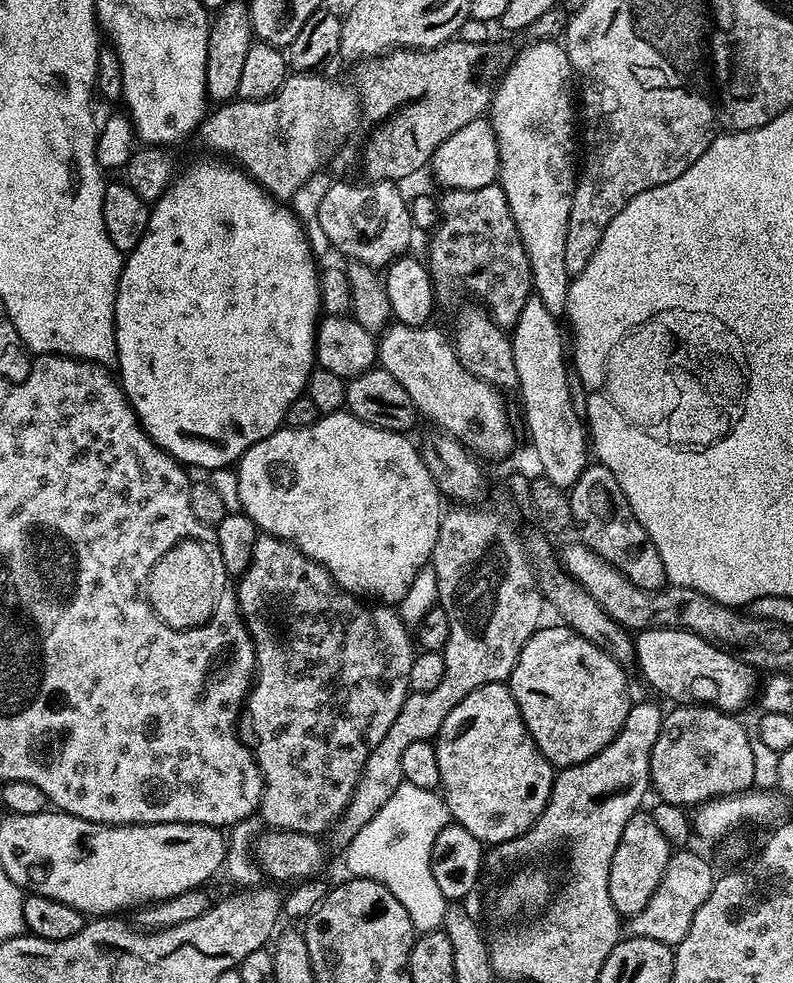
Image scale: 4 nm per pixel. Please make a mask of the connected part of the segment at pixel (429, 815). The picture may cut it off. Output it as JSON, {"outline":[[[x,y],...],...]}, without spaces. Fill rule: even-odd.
{"outline":[[[403,783],[398,786],[398,790],[394,790],[394,794],[390,794],[390,802],[386,802],[386,806],[382,806],[382,810],[378,810],[378,814],[374,814],[374,818],[370,818],[370,822],[366,822],[366,826],[362,826],[358,834],[354,834],[354,838],[342,852],[344,864],[348,867],[347,875],[358,880],[373,880],[386,886],[386,890],[390,890],[390,894],[394,894],[394,898],[402,902],[406,914],[410,914],[413,929],[420,934],[437,931],[443,925],[444,915],[450,907],[450,902],[434,883],[434,874],[430,870],[434,840],[448,823],[448,805],[436,792],[418,790],[418,786]]]}

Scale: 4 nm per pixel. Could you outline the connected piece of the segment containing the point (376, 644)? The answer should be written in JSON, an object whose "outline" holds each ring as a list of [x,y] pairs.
{"outline":[[[267,534],[257,535],[254,542],[254,554],[252,555],[252,561],[247,570],[240,575],[238,583],[240,584],[236,588],[236,604],[241,616],[246,618],[246,632],[247,635],[254,642],[254,650],[256,651],[256,671],[254,673],[254,683],[251,685],[250,691],[246,697],[246,716],[252,719],[252,728],[256,731],[257,744],[254,744],[254,755],[256,757],[256,765],[260,767],[261,774],[264,775],[264,793],[260,799],[260,807],[258,809],[259,819],[264,819],[269,829],[277,832],[301,832],[307,836],[319,837],[320,832],[327,833],[329,829],[335,825],[336,821],[344,815],[346,806],[350,802],[350,798],[354,794],[354,790],[358,786],[360,781],[360,775],[362,774],[364,767],[366,766],[366,760],[370,758],[370,754],[378,742],[382,742],[382,738],[386,738],[386,730],[390,730],[390,725],[394,723],[394,718],[398,718],[398,710],[402,710],[402,702],[406,702],[406,698],[410,695],[410,689],[408,683],[410,682],[410,666],[414,662],[414,658],[418,655],[417,649],[414,647],[414,636],[410,631],[409,625],[402,622],[399,611],[392,606],[373,606],[371,603],[365,602],[363,599],[351,596],[345,588],[340,588],[338,582],[334,582],[334,578],[328,571],[321,566],[318,562],[314,562],[306,554],[302,554],[302,550],[298,550],[290,542],[286,542],[282,538],[277,536],[270,536]]]}

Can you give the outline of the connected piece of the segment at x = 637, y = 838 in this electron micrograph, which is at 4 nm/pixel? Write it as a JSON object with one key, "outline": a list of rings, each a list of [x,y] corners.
{"outline":[[[647,811],[634,813],[630,822],[626,822],[618,850],[614,850],[614,862],[610,862],[610,902],[614,902],[614,910],[618,910],[622,918],[637,916],[646,902],[650,902],[672,861],[673,851],[672,845],[666,842],[662,830],[658,830],[654,818]]]}

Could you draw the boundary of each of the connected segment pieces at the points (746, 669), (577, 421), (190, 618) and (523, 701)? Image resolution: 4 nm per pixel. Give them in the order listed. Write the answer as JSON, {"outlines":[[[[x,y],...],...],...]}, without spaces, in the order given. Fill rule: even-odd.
{"outlines":[[[[648,628],[645,632],[635,637],[636,658],[635,667],[640,667],[644,680],[656,692],[661,692],[668,700],[676,700],[677,705],[707,706],[716,708],[720,712],[729,714],[739,713],[739,708],[744,708],[748,703],[753,703],[758,692],[758,680],[756,684],[757,669],[751,664],[744,664],[736,656],[723,652],[721,648],[715,648],[710,642],[698,638],[689,632],[683,632],[677,628]]],[[[533,294],[526,306],[522,306],[522,318],[518,318],[516,325],[510,329],[510,339],[514,370],[518,370],[520,383],[518,395],[524,403],[524,420],[536,447],[539,471],[550,478],[554,486],[568,490],[578,482],[590,463],[590,437],[581,413],[580,416],[576,413],[576,404],[572,401],[572,388],[568,385],[570,364],[566,359],[566,336],[560,333],[560,323],[558,317],[550,314],[545,304]]],[[[177,539],[148,572],[146,595],[156,617],[176,632],[183,632],[185,628],[202,626],[212,618],[221,607],[220,599],[228,583],[230,577],[222,566],[222,554],[215,543]]],[[[559,627],[537,628],[526,646],[522,646],[522,654],[518,654],[518,662],[510,677],[510,687],[538,750],[553,766],[562,769],[586,762],[610,746],[618,730],[622,730],[622,722],[626,722],[626,714],[632,709],[634,700],[628,697],[625,669],[617,660],[610,658],[610,654],[582,638],[572,628]]]]}

